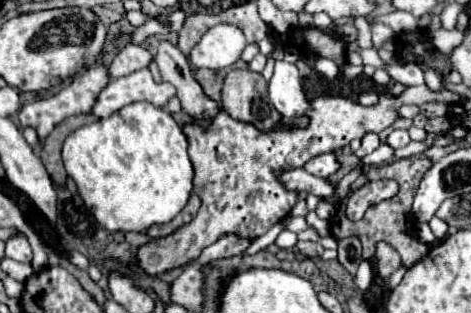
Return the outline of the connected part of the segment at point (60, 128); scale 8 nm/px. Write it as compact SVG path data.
M85 113L85 115L73 115L73 117L67 117L65 121L61 121L53 133L43 141L43 151L41 151L41 161L47 169L47 173L51 175L53 183L55 185L63 185L65 179L67 179L67 171L63 167L63 161L61 161L61 147L63 147L63 141L67 135L71 135L75 129L79 129L81 125L87 125L87 123L93 123L97 121L97 117L93 117L93 113Z

